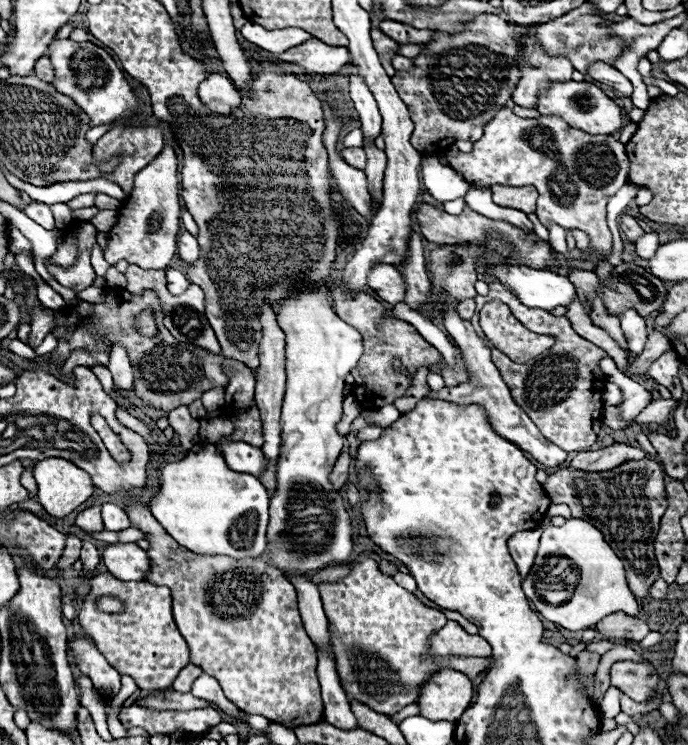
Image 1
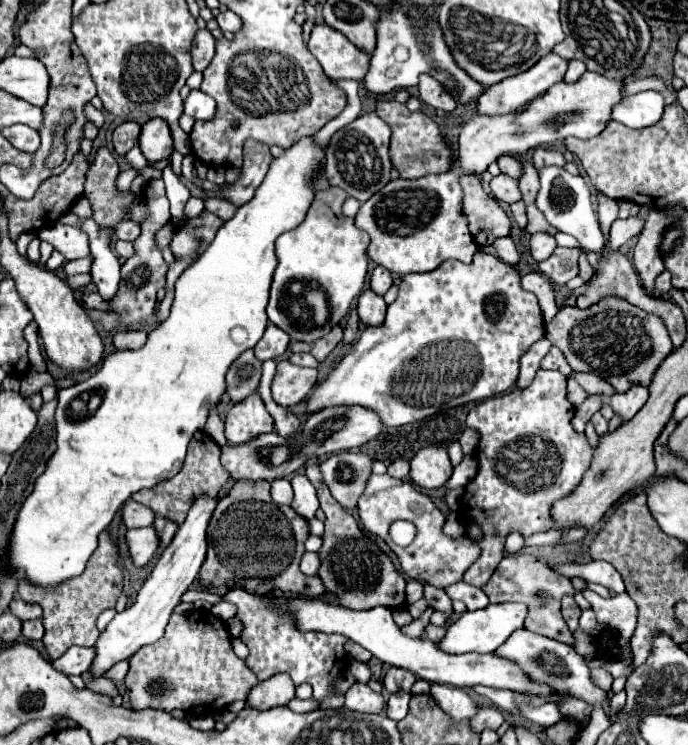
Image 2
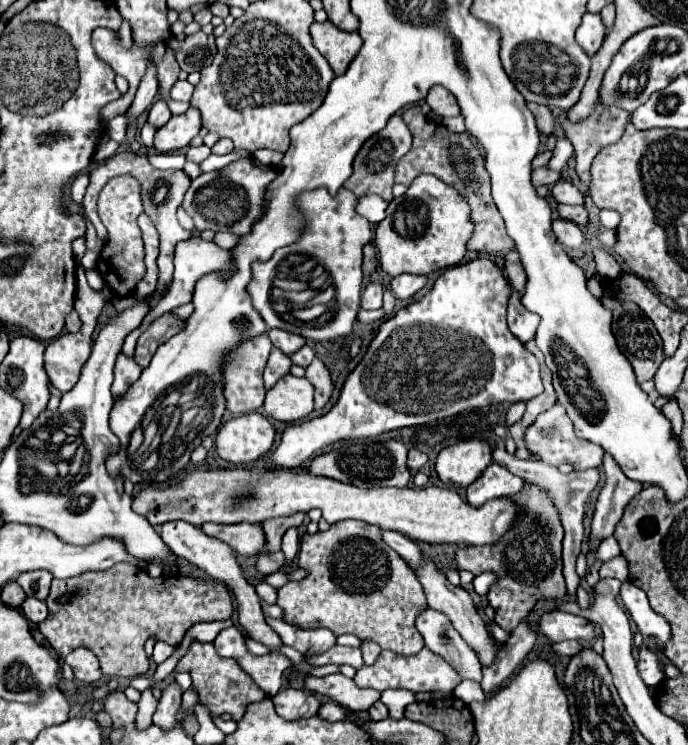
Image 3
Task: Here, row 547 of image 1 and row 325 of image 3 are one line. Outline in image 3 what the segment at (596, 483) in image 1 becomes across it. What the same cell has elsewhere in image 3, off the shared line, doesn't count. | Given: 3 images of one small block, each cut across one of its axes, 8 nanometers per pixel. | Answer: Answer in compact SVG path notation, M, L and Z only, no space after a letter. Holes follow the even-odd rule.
M600 298L604 302L604 306L608 306L608 310L612 310L612 332L616 336L618 348L620 352L626 356L626 360L632 364L634 374L638 384L642 384L644 380L652 380L652 376L656 374L660 362L664 360L664 352L662 352L662 338L656 332L654 324L650 318L646 318L646 314L634 304L634 302L620 302L616 298Z

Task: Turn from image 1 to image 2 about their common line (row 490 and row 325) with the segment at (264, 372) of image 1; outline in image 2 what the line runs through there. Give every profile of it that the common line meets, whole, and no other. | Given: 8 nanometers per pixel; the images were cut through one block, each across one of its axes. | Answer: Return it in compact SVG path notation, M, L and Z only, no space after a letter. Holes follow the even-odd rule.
M268 324L264 336L260 338L260 342L254 346L254 354L258 360L270 360L270 358L280 358L286 354L290 344L288 334L284 334L284 330L280 330L278 326Z

